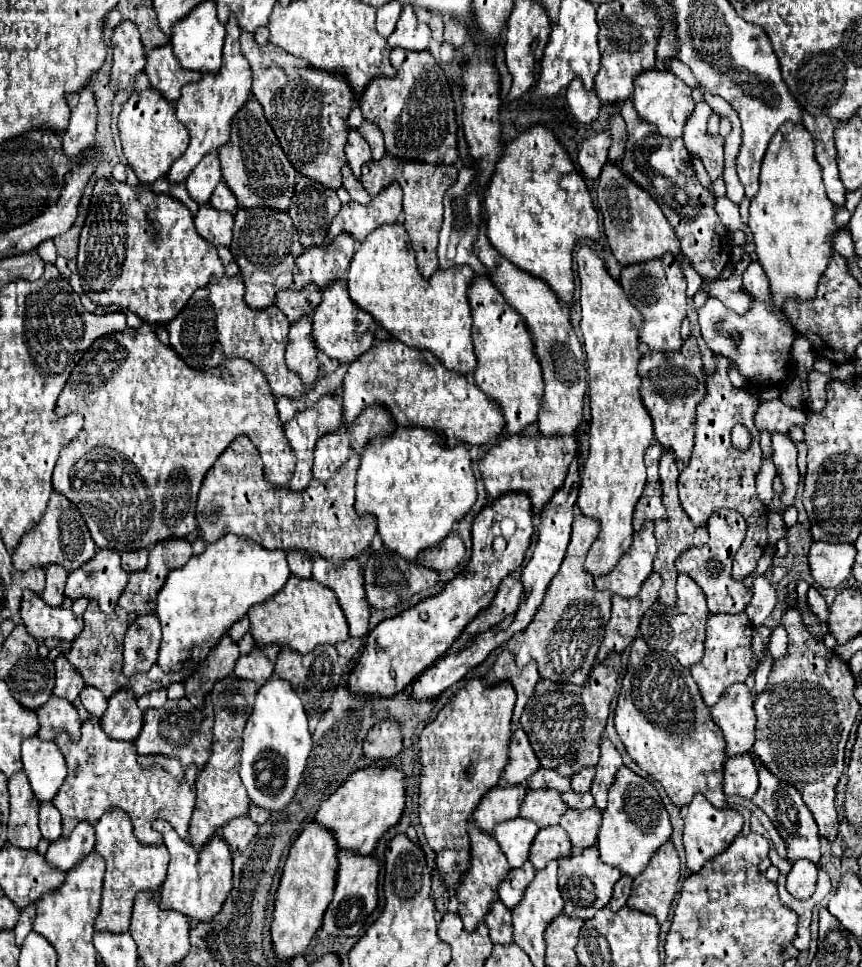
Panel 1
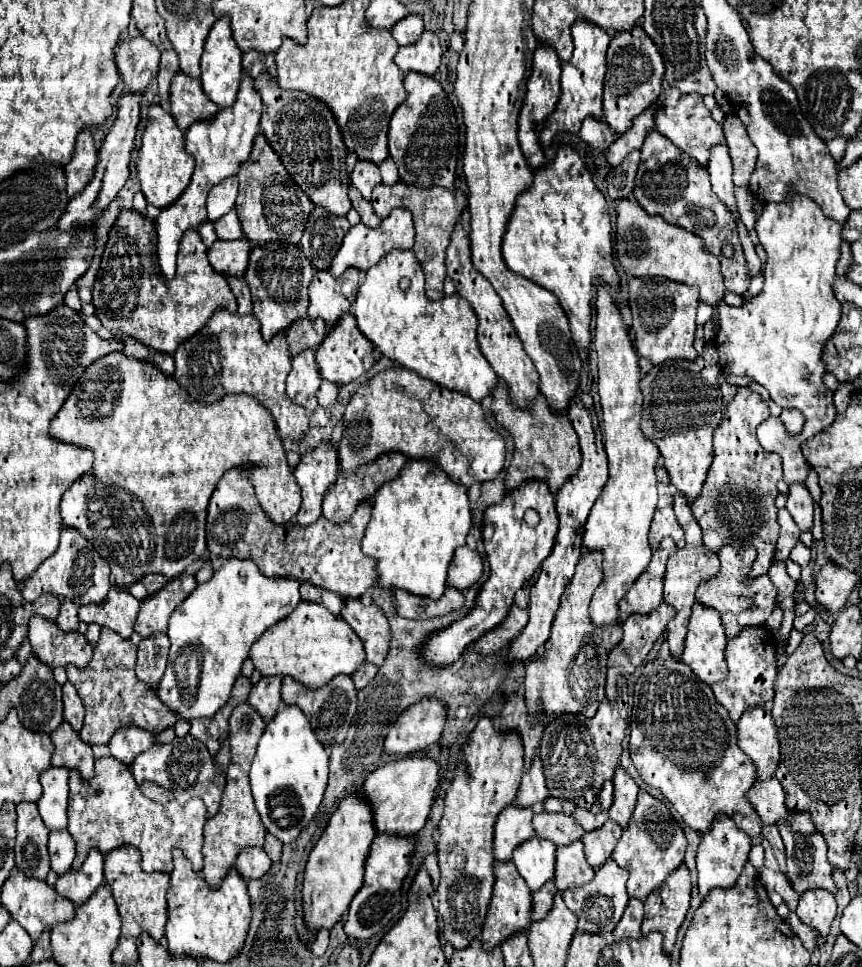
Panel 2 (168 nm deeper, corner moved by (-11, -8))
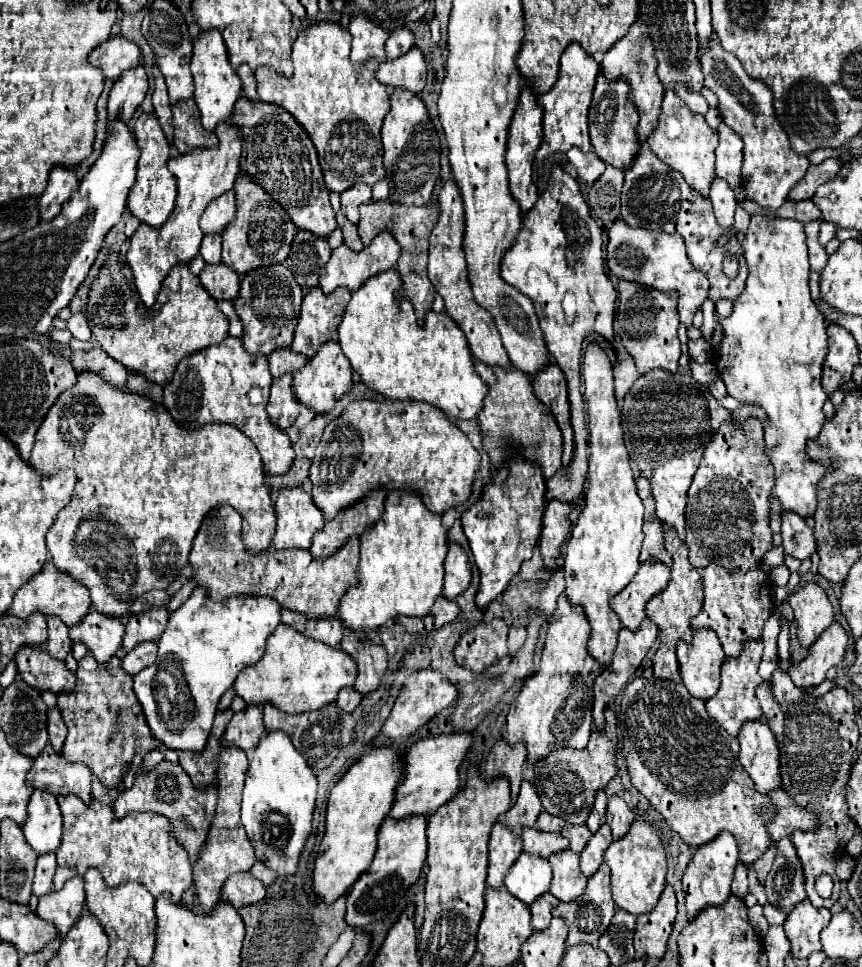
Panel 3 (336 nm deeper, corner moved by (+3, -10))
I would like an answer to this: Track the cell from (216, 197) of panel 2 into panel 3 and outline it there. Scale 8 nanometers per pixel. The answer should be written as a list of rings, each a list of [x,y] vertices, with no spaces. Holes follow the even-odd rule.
[[[226,191],[224,195],[212,199],[212,203],[204,209],[204,215],[200,217],[200,229],[204,233],[220,233],[234,219],[234,211],[234,191]]]

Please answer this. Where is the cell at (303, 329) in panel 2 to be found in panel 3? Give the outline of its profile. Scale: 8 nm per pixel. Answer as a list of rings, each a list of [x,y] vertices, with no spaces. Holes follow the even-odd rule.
[[[280,347],[280,351],[272,351],[272,355],[268,355],[272,377],[294,373],[296,369],[302,369],[306,361],[308,359],[304,359],[302,355],[296,355],[296,351],[292,351],[290,347]]]

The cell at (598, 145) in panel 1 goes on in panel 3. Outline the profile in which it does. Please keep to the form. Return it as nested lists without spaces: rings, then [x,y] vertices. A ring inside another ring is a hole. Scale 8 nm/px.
[[[634,23],[628,31],[626,37],[622,37],[610,51],[604,53],[600,67],[608,79],[618,79],[626,77],[630,81],[630,91],[634,101],[638,101],[638,113],[640,113],[640,123],[638,123],[638,139],[640,143],[656,129],[658,115],[660,115],[660,103],[664,95],[664,87],[656,77],[656,57],[654,57],[654,45],[646,35],[646,27],[642,23]]]

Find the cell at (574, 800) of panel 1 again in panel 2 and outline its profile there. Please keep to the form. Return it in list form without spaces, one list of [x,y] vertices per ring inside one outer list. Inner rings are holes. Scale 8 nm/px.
[[[576,807],[574,813],[572,813],[572,819],[578,821],[578,823],[584,827],[584,831],[594,831],[594,829],[600,829],[600,827],[608,821],[608,813],[594,815],[594,813],[586,811],[586,809],[578,809],[578,807]]]

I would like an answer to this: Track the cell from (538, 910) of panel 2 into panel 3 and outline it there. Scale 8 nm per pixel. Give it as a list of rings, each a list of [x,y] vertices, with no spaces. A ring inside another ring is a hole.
[[[546,893],[546,895],[540,895],[540,899],[536,899],[536,903],[532,903],[530,911],[532,911],[532,927],[536,931],[542,931],[550,925],[550,919],[552,919],[552,907],[558,903],[558,899],[552,895],[552,893]]]

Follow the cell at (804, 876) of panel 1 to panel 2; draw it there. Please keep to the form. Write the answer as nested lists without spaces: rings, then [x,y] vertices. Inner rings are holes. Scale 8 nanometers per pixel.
[[[824,889],[814,893],[802,893],[796,915],[804,925],[814,929],[818,933],[816,947],[822,947],[826,943],[826,937],[830,933],[830,925],[836,917],[836,901],[832,893],[826,893]]]

